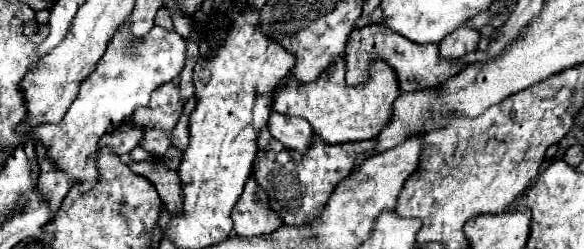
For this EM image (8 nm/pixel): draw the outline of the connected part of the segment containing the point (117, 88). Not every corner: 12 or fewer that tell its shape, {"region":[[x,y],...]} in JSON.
{"region":[[125,23],[61,123],[35,127],[73,185],[97,183],[111,127],[181,73],[185,39]]}

